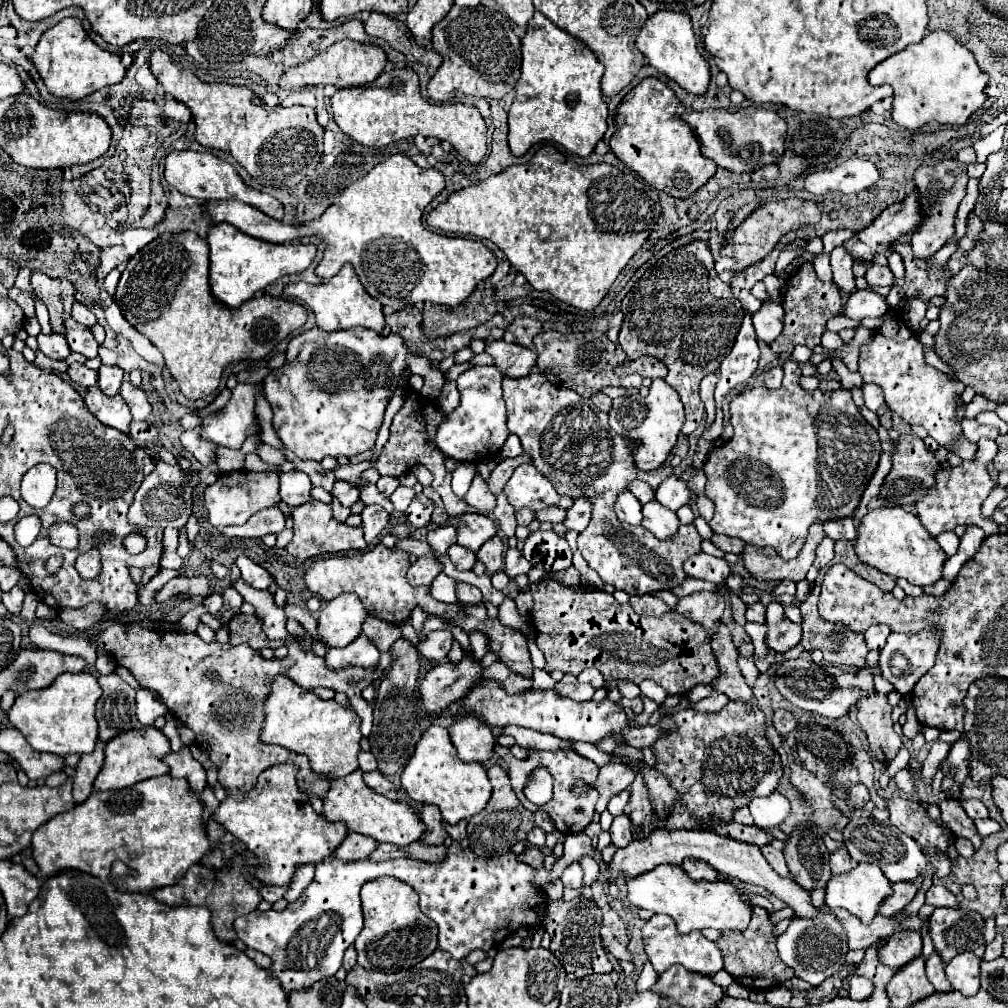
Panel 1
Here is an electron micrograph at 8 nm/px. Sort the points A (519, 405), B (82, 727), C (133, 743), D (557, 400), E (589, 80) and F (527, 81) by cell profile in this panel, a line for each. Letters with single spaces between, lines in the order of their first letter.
A D
B
C
E F

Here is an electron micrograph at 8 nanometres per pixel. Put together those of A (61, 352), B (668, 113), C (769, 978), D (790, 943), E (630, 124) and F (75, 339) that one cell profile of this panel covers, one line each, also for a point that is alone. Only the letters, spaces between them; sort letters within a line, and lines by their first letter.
A
B E
C
D
F

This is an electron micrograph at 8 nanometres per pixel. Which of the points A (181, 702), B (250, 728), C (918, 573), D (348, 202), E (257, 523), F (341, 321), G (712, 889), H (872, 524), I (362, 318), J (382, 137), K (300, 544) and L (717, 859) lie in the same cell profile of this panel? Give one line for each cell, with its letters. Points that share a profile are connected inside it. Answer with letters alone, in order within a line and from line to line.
A B
C H
D
E
F I
G
J
K
L

